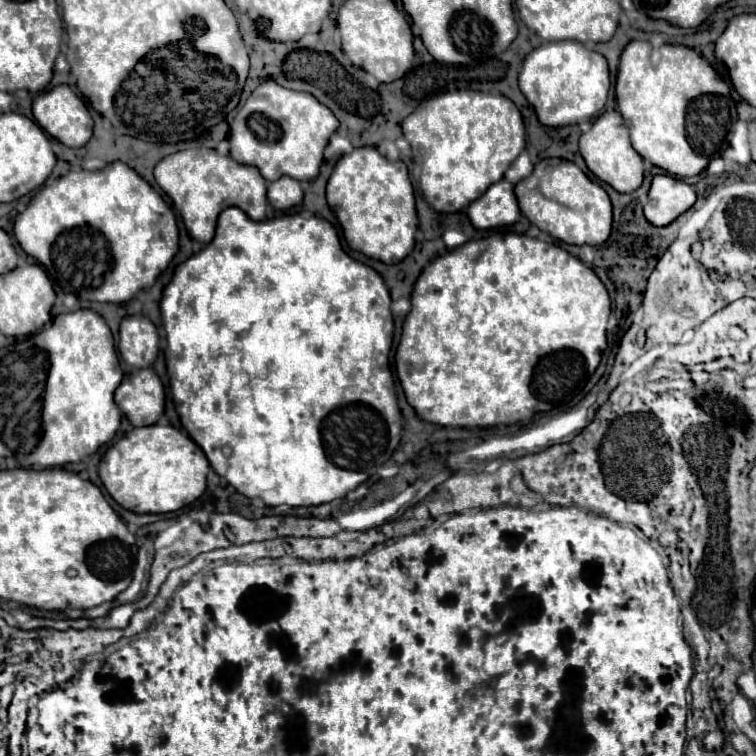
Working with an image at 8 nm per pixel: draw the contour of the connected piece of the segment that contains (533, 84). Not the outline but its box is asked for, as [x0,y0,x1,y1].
[519,42,609,126]

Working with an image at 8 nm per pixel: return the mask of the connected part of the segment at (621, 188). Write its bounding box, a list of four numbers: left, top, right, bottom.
[579,110,643,192]

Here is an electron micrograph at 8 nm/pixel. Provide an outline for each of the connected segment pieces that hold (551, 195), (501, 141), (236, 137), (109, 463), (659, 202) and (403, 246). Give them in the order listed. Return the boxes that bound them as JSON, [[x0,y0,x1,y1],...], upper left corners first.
[[515,158,611,244],[403,90,525,212],[231,78,337,182],[99,424,209,514],[645,174,697,226],[327,146,417,264]]

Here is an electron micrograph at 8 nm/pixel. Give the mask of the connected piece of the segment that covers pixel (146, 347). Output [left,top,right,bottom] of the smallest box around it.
[119,316,159,368]

